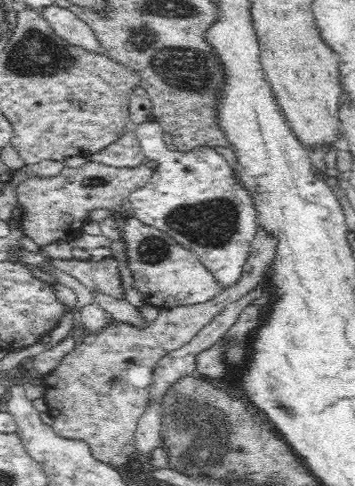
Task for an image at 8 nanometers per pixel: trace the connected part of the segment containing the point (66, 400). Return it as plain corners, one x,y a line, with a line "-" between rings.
258,231
249,245
247,261
235,283
225,285
209,301
192,306
161,309
157,319
144,327
131,325
127,321
113,319
103,329
87,332
83,343
65,353
55,369
51,369
43,381
44,400
48,414
53,417
53,431
68,440
81,440
89,445
95,459
114,468
128,464
128,458
137,453
135,431
137,421
145,413
149,402
149,389
153,383
153,369
157,359
189,343
201,327
205,327
219,311
231,301
252,292
261,281
265,267
276,251
275,238
267,232

